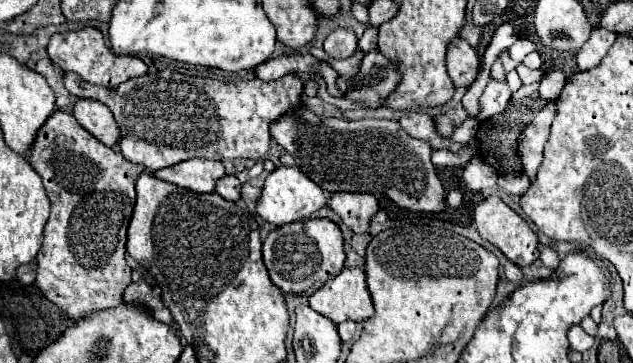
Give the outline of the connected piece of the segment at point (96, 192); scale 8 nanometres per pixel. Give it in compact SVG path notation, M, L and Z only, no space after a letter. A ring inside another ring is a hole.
M56 109L46 123L38 129L38 135L26 155L28 163L42 177L48 199L52 203L50 219L44 229L44 241L36 255L36 281L34 285L44 293L48 301L64 311L72 321L84 319L96 311L118 307L124 289L130 285L130 267L126 263L126 229L132 217L136 201L134 185L144 167L130 163L118 151L102 145L92 137L74 115Z

